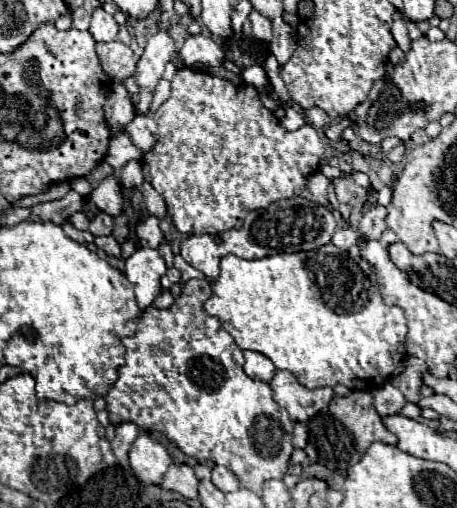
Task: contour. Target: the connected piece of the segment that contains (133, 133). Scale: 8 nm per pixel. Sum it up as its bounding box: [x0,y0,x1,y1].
[125,114,157,152]

